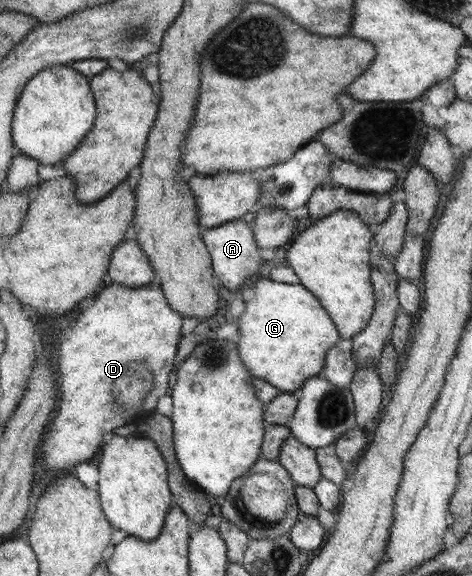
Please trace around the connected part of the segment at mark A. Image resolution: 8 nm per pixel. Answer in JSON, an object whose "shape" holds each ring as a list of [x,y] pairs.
{"shape":[[[244,219],[229,221],[213,228],[207,227],[203,229],[201,238],[212,258],[211,270],[225,288],[237,290],[249,276],[259,272],[263,258],[259,254],[259,246],[255,242],[253,229]]]}

